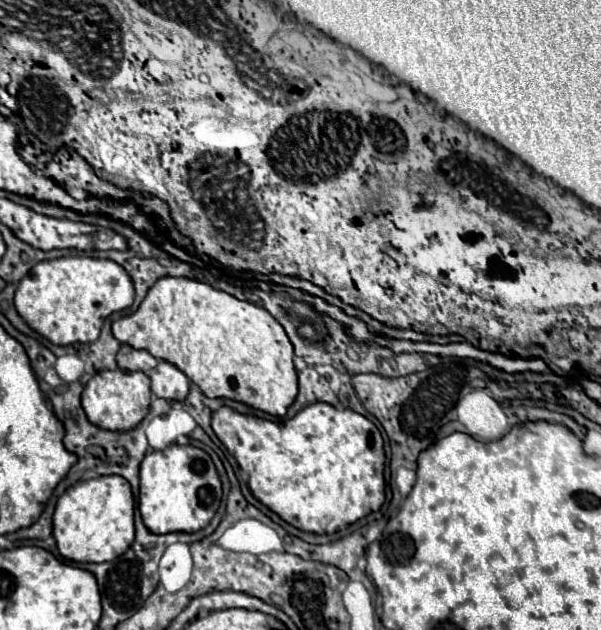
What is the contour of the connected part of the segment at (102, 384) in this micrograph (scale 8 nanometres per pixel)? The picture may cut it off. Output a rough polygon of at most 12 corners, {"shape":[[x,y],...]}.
{"shape":[[101,370],[81,394],[91,424],[131,430],[149,412],[145,372]]}

